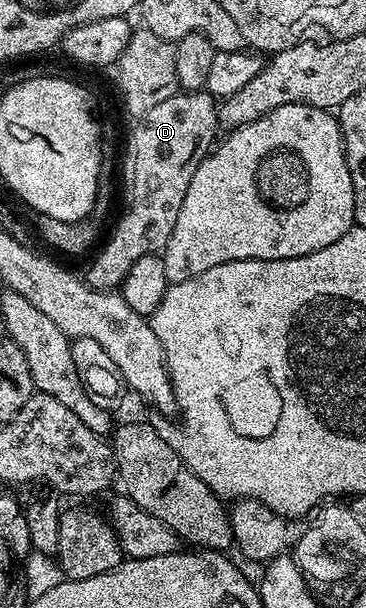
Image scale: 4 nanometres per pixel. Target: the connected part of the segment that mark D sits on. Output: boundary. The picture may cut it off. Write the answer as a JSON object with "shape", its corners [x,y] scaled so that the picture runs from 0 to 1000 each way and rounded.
{"shape":[[[563,148],[538,151],[486,150],[473,161],[451,161],[432,174],[418,174],[393,191],[377,192],[358,211],[358,225],[347,230],[347,252],[331,257],[331,289],[336,283],[336,336],[347,349],[325,355],[314,377],[290,390],[287,400],[257,416],[260,429],[249,442],[232,449],[232,461],[251,474],[314,477],[333,469],[342,451],[363,439],[374,424],[396,424],[415,418],[443,416],[462,398],[462,385],[473,385],[473,372],[484,365],[484,352],[500,344],[505,313],[516,313],[516,299],[527,286],[579,248],[590,235],[587,215],[601,215],[598,181],[590,160]]]}

